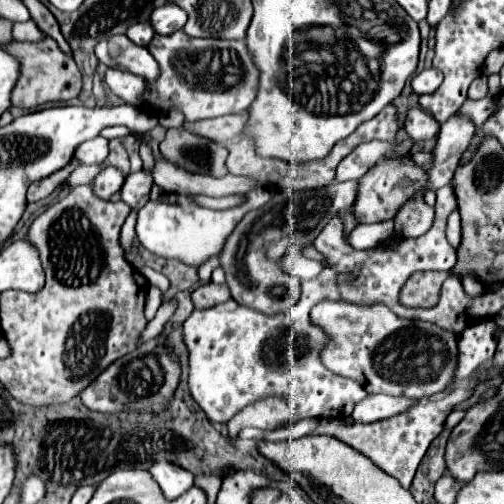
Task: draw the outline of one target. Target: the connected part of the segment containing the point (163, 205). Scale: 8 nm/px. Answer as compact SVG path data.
M255 188L255 190L247 192L247 202L243 206L229 208L229 210L211 210L211 208L197 206L193 202L193 198L189 198L189 196L167 194L167 196L161 196L159 200L149 200L139 210L135 232L137 232L139 242L149 252L153 252L157 256L165 256L169 260L179 260L187 266L197 268L197 266L205 264L211 256L221 252L225 238L237 226L237 222L245 216L245 212L249 212L253 208L261 208L265 202L269 202L271 196L273 196L271 190Z

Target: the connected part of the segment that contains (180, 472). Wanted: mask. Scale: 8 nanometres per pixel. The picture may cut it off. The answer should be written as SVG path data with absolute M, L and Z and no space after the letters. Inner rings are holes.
M155 462L151 464L149 474L155 478L155 482L161 486L163 494L169 500L181 496L185 490L193 486L193 474L173 462Z

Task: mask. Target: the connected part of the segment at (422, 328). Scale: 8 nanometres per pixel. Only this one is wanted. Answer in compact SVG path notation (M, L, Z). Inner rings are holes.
M325 298L313 306L311 320L329 334L329 344L321 352L323 364L341 376L357 380L367 394L391 394L425 402L435 394L453 390L453 368L457 366L455 332L445 332L435 324L403 320L381 302L359 306Z

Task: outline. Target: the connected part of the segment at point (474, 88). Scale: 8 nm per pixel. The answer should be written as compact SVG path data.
M479 76L477 80L473 80L473 84L469 86L469 94L467 94L469 100L479 100L483 96L487 96L487 76Z

